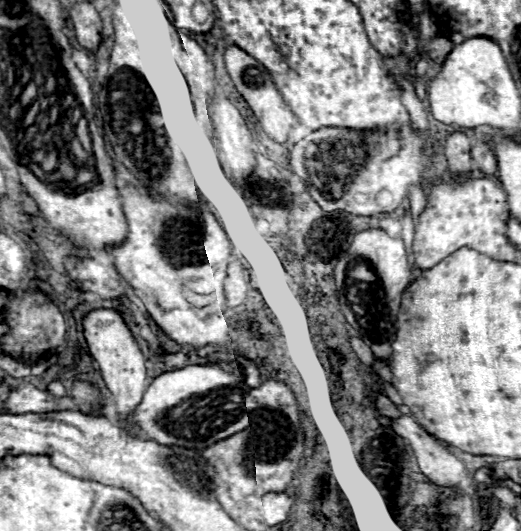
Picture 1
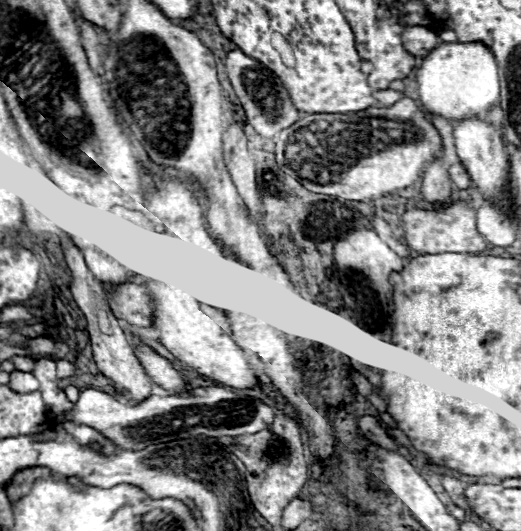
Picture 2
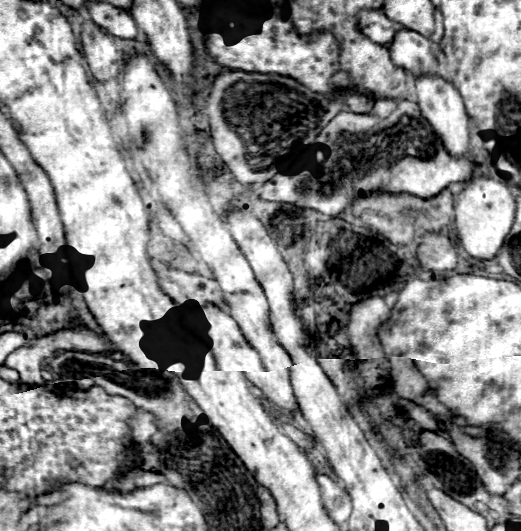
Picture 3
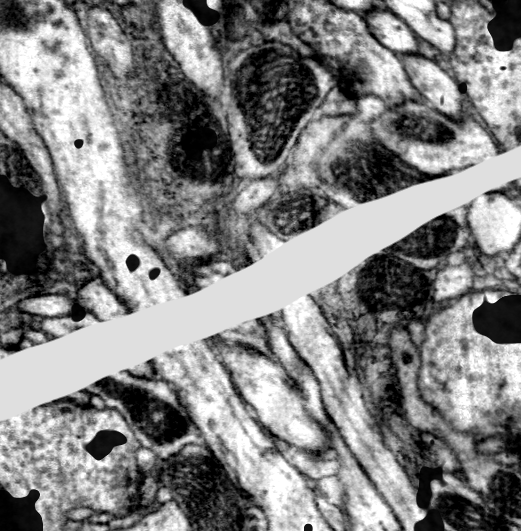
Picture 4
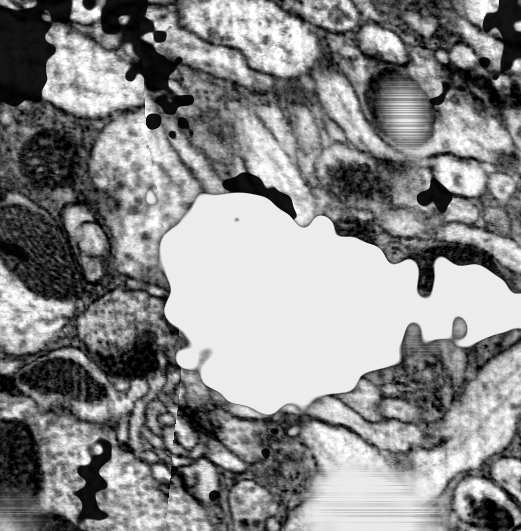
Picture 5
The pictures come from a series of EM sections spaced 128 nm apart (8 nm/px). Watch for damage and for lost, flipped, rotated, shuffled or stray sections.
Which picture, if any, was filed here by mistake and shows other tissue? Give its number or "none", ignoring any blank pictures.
none

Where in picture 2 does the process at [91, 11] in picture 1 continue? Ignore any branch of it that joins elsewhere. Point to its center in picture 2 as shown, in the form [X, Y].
[98, 6]

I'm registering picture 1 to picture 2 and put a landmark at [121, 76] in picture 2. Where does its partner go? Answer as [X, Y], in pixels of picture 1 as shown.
[112, 119]

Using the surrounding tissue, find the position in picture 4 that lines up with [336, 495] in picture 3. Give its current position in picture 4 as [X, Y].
[332, 515]

